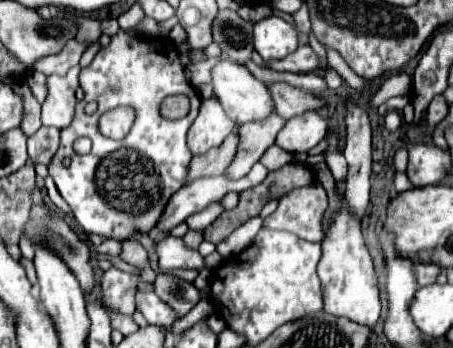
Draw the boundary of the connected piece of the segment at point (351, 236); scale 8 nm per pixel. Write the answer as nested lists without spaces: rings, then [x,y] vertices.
[[[343,201],[343,209],[337,213],[329,233],[323,239],[323,257],[319,261],[319,279],[321,279],[321,287],[323,287],[323,303],[325,303],[325,311],[331,315],[341,315],[347,317],[355,323],[373,327],[381,315],[381,301],[379,301],[379,287],[377,287],[377,275],[373,269],[373,261],[371,255],[363,243],[363,235],[359,229],[359,221],[353,219],[353,215],[349,215],[349,209],[345,207]]]

